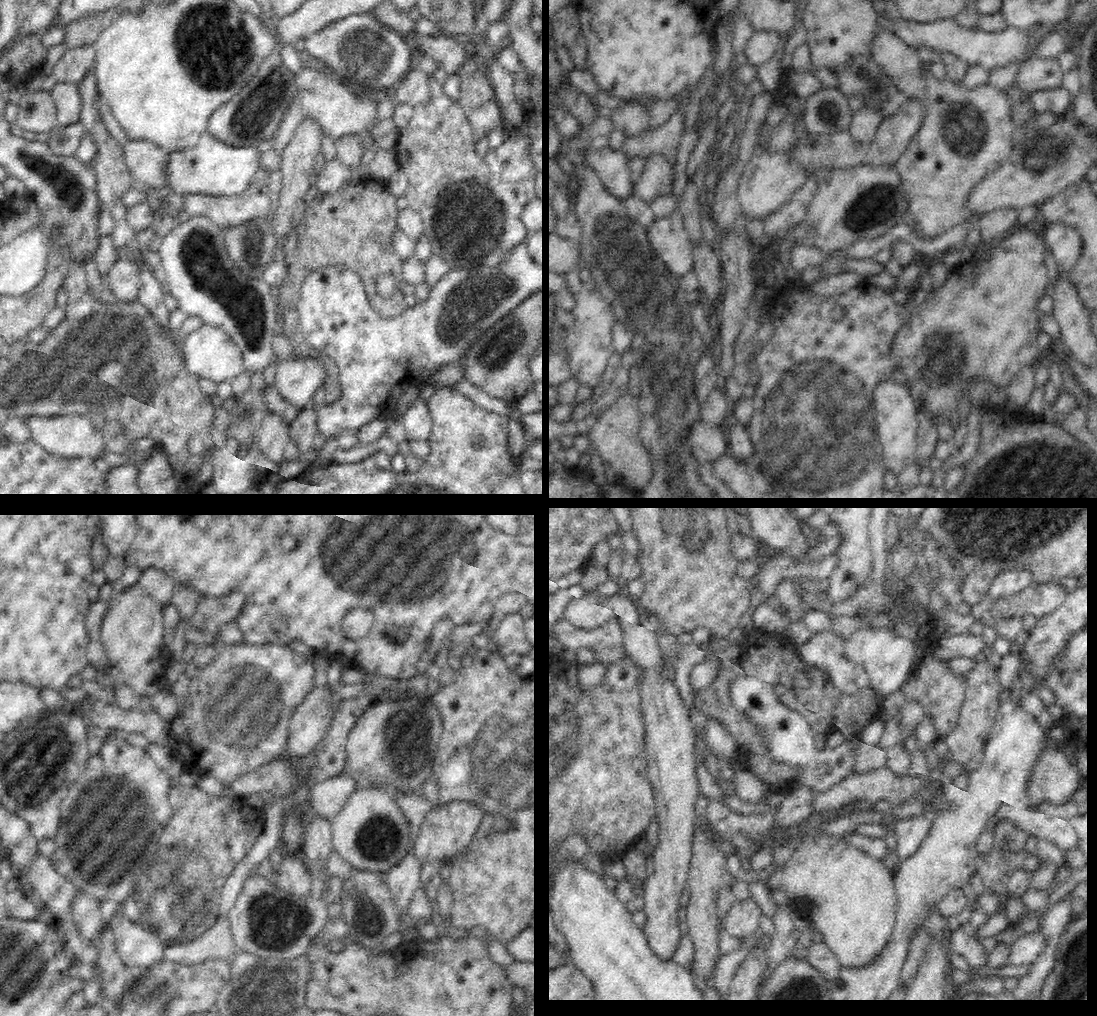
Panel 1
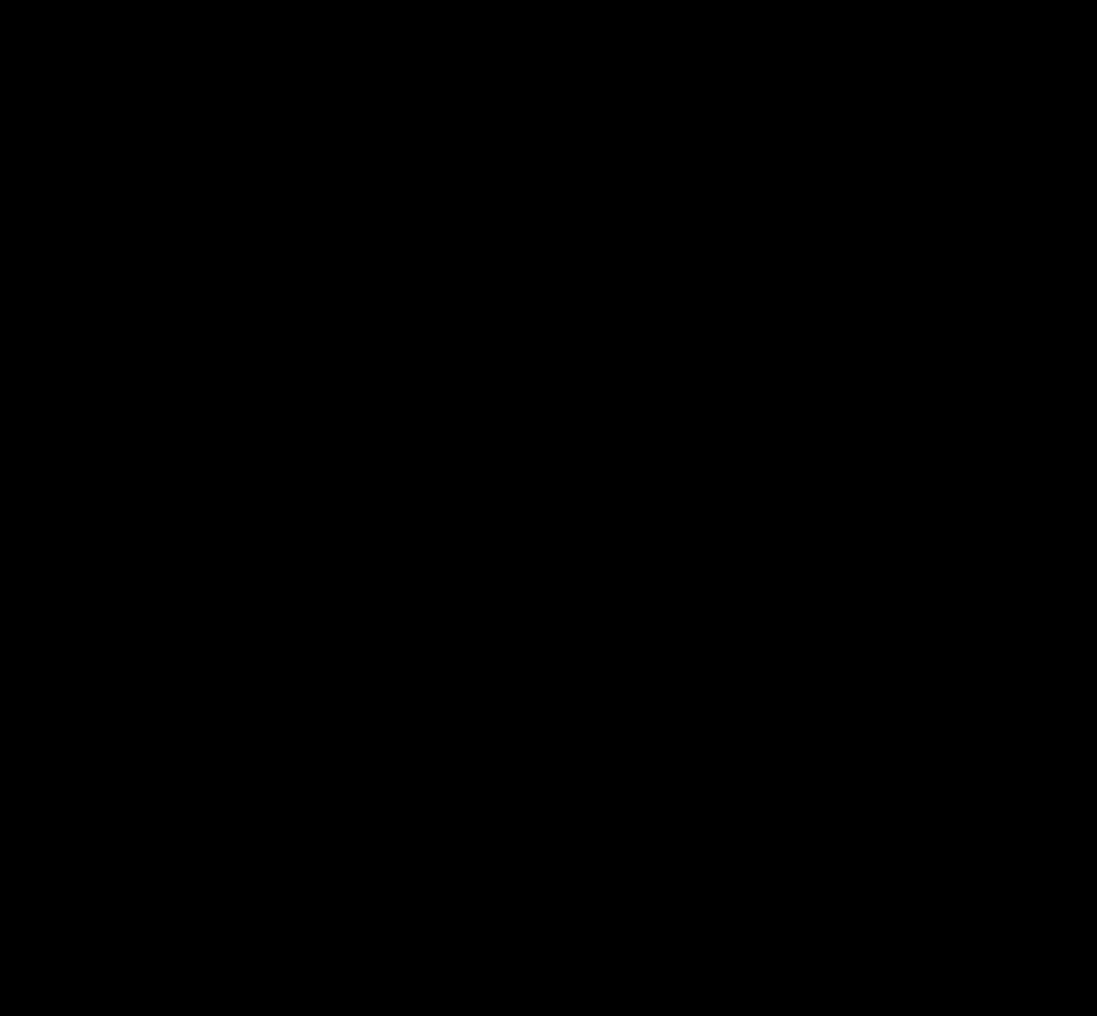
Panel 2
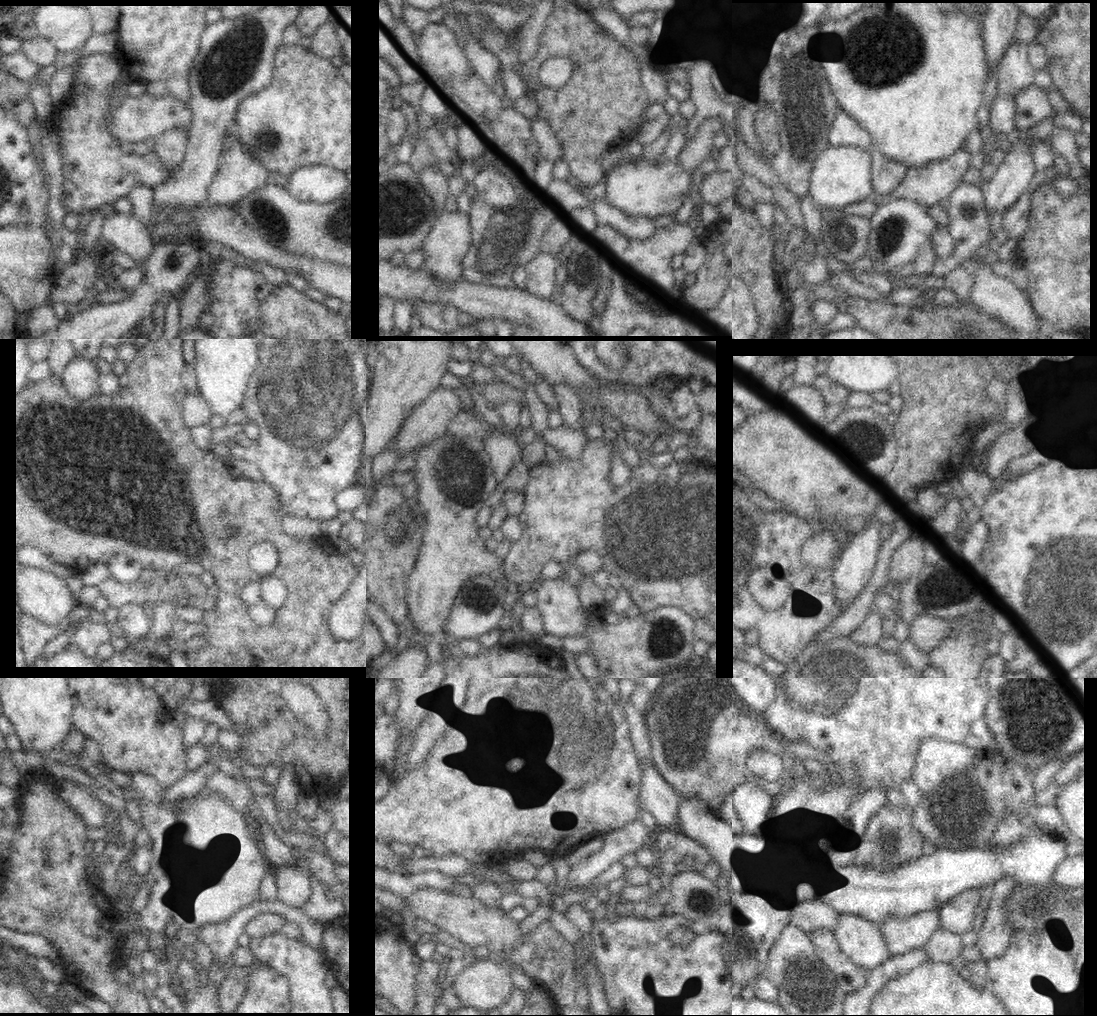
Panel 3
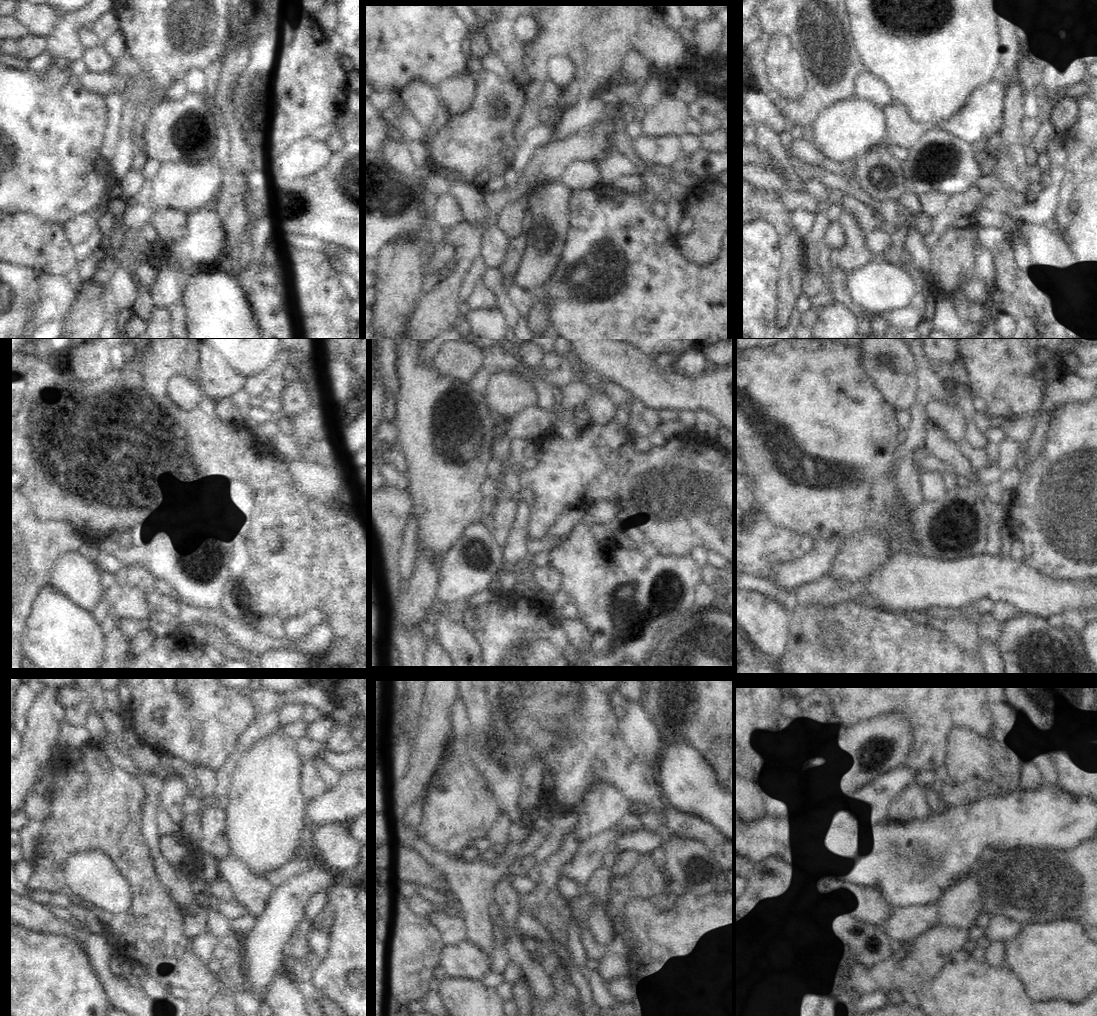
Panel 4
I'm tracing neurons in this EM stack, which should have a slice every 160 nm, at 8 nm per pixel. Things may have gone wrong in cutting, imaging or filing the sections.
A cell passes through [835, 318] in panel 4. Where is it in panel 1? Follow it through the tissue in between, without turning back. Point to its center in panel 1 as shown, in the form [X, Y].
[296, 380]

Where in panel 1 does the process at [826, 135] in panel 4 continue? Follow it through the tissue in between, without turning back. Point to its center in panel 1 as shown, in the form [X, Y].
[213, 169]

